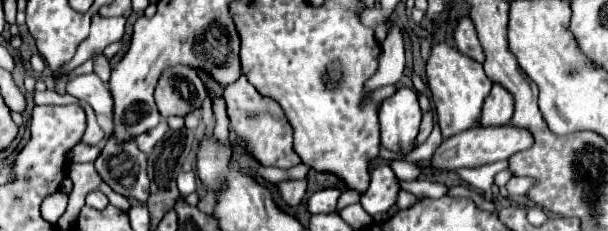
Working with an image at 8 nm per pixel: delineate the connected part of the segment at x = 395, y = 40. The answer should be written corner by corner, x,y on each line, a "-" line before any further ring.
387,22
387,36
381,42
381,60
377,74
367,82
367,92
379,86
397,85
405,68
405,48
401,28

